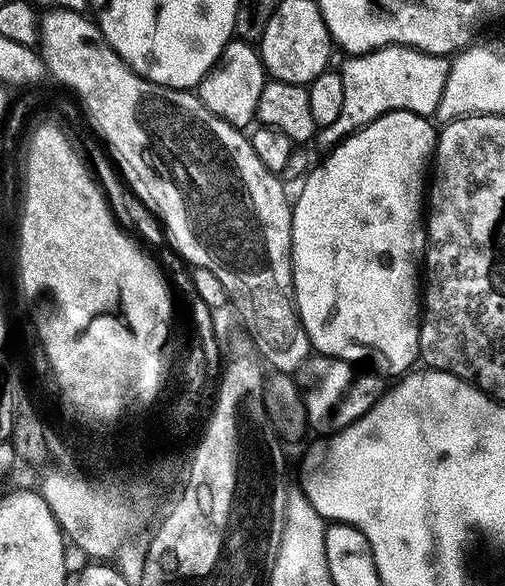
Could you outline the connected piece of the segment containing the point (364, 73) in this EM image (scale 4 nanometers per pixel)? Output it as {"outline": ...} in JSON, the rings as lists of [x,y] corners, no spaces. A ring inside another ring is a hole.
{"outline":[[[394,46],[352,57],[341,68],[346,87],[346,105],[342,117],[327,128],[318,131],[317,144],[329,152],[349,136],[373,124],[390,112],[413,113],[426,118],[434,117],[444,94],[451,62],[448,57],[427,55],[413,48]]]}

